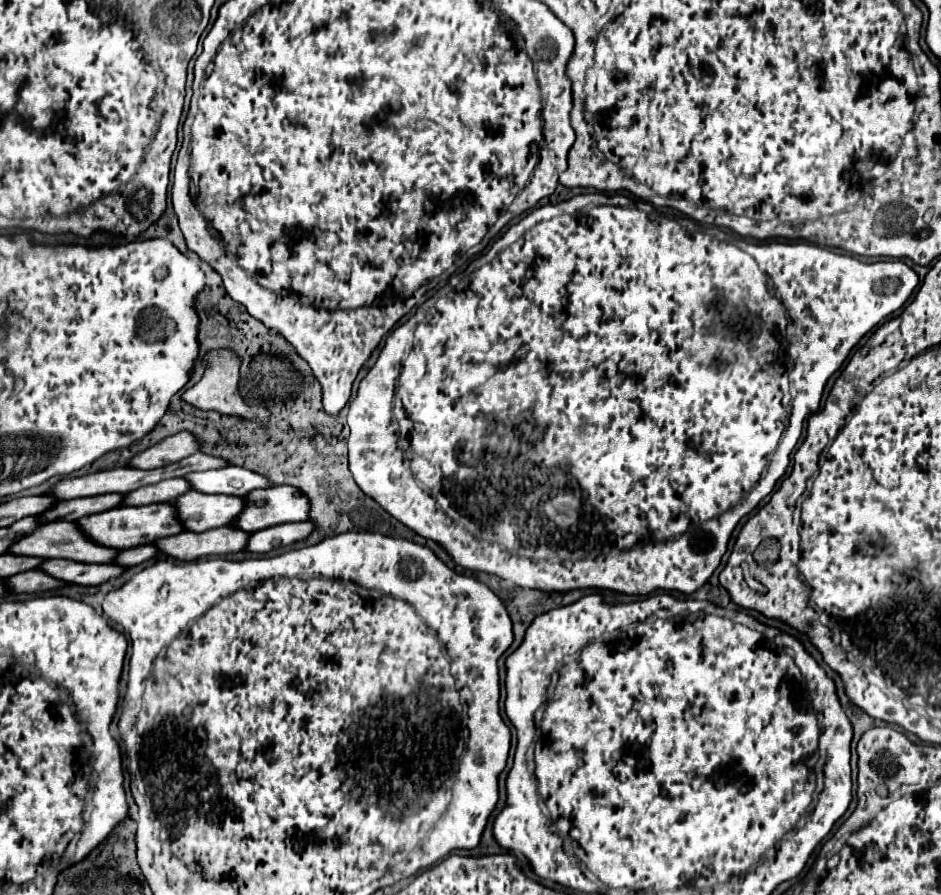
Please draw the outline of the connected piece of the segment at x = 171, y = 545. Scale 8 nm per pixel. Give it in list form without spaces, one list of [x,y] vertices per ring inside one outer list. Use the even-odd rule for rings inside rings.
[[[225,525],[203,533],[185,531],[179,533],[177,537],[165,537],[165,541],[155,541],[155,545],[165,555],[177,557],[181,561],[193,561],[207,555],[225,555],[243,551],[247,547],[249,537],[251,533],[235,525]]]

